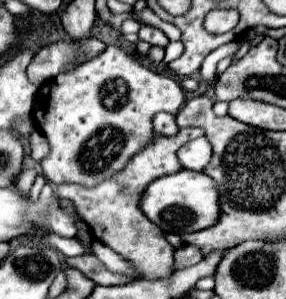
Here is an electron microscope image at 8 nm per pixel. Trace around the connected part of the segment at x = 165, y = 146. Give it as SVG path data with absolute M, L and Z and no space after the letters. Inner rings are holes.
M186 127L174 137L156 135L156 143L152 143L152 147L146 147L144 151L140 151L140 155L134 155L132 163L118 177L114 175L112 179L108 179L92 189L64 183L58 187L56 195L62 199L70 199L76 205L82 221L88 223L92 237L98 239L100 243L108 245L116 253L132 259L132 263L136 263L136 267L140 267L140 271L144 271L144 279L162 279L162 275L172 273L174 247L166 241L166 233L158 225L154 225L150 219L144 217L144 213L140 209L140 197L146 191L148 183L152 183L154 179L180 171L182 165L176 157L176 151L182 145L186 145L188 141L202 137L202 135L204 135L204 131L198 127Z

